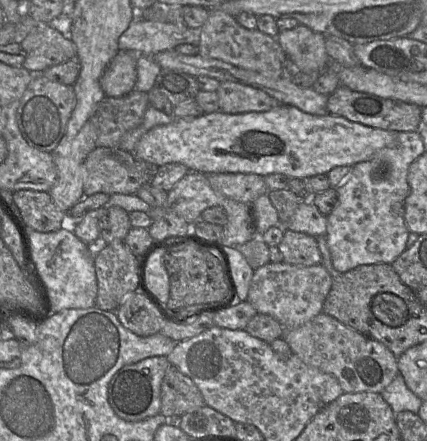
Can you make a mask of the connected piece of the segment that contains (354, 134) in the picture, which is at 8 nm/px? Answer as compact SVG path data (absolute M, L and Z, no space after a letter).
M275 104L275 106L264 112L246 112L239 114L227 114L222 111L217 111L213 113L204 113L201 116L195 118L175 118L174 121L170 124L159 125L153 127L147 133L145 133L141 139L138 141L137 145L134 148L133 154L136 158L154 164L158 167L163 166L168 163L180 163L185 165L190 171L197 171L204 174L211 173L252 173L259 174L262 176L267 176L274 173L282 173L290 178L298 177L308 177L319 174L327 174L331 169L337 166L354 166L359 162L366 161L374 156L381 149L386 147L395 147L398 143L398 133L396 131L388 131L379 128L373 128L366 126L357 122L352 122L342 116L335 116L328 114L325 116L317 116L306 113L299 108L292 105L285 104Z

